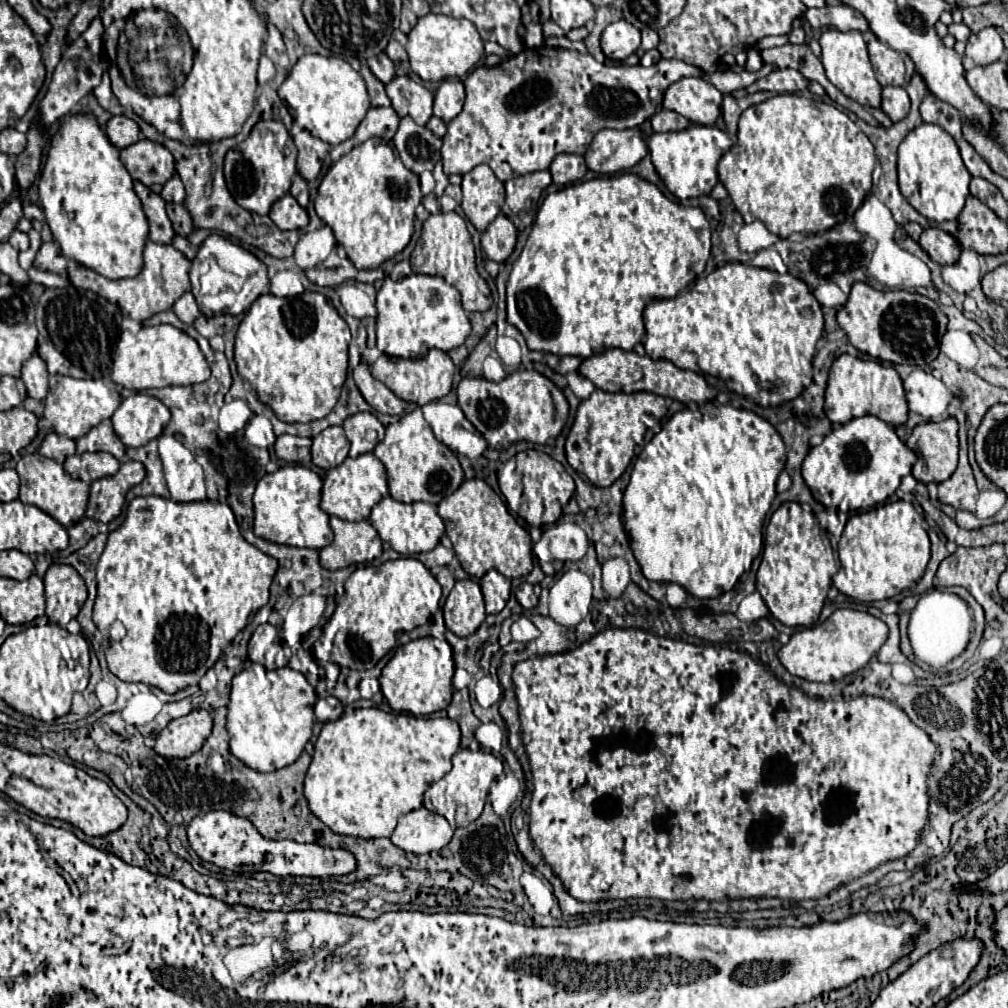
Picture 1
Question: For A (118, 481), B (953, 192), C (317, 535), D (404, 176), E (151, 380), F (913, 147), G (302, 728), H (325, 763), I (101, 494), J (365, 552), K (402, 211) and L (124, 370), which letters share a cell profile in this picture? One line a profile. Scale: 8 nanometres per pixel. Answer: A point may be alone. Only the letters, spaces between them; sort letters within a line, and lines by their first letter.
A I
B F
C
D K
E L
G
H
J

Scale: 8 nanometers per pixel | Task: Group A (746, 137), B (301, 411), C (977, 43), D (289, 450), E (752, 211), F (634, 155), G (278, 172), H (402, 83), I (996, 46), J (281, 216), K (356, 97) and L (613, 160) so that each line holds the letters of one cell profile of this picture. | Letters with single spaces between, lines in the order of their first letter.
A E
B
C I
D
F L
G
H
J
K

